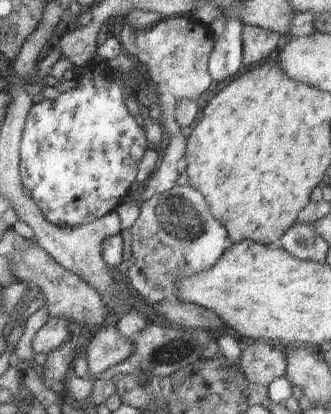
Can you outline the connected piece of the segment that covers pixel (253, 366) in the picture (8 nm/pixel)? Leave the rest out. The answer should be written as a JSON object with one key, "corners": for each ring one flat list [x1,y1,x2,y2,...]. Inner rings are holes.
{"corners":[[254,341,241,351,241,367,253,383,268,387,275,379,286,377,288,363,282,345]]}

